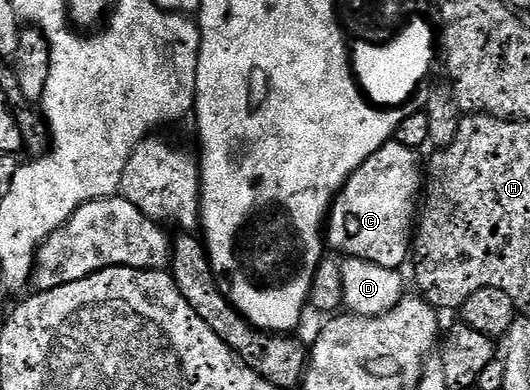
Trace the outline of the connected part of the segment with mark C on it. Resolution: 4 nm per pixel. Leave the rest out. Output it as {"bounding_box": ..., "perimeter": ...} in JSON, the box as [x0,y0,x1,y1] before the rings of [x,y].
{"bounding_box":[324,142,424,268],"perimeter":[[[397,142],[384,145],[376,154],[366,158],[338,192],[330,206],[330,215],[324,225],[324,240],[341,255],[355,260],[367,260],[385,268],[403,267],[412,252],[412,233],[416,228],[416,209],[420,204],[420,193],[424,188],[424,168],[418,165],[419,153],[415,149]]]}

